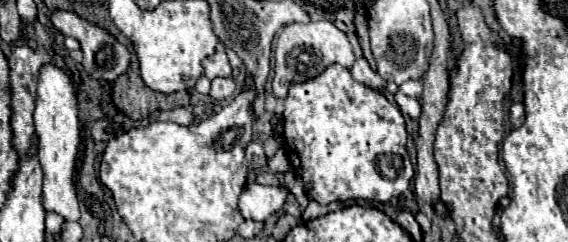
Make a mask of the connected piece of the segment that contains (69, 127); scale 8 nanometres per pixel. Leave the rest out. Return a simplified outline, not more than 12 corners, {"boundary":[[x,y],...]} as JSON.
{"boundary":[[40,66],[34,130],[42,204],[78,220],[72,78]]}

